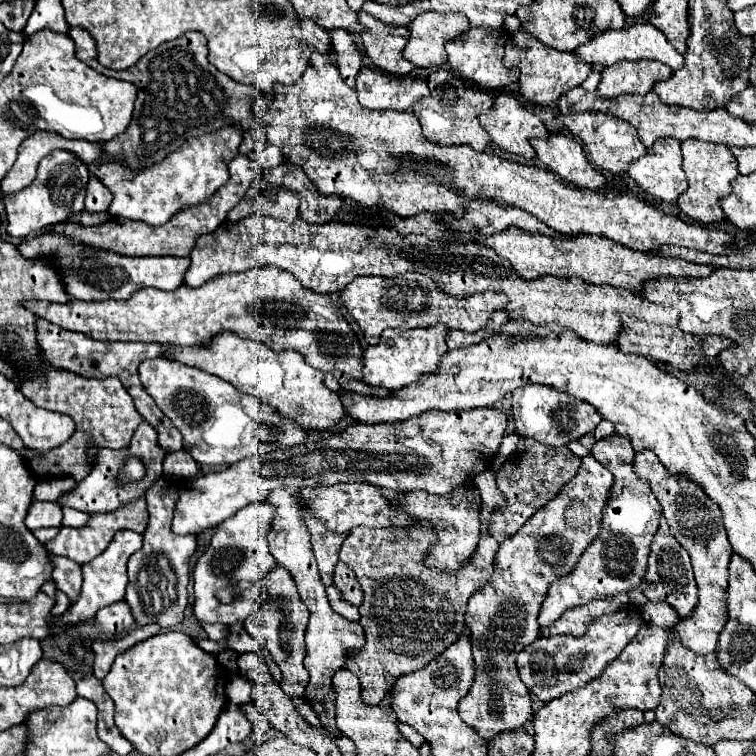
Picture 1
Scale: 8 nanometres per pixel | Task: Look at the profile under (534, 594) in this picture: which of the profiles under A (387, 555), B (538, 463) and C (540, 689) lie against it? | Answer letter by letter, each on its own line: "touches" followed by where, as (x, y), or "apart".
A: touches (479, 588)
B: touches (544, 504)
C: touches (517, 668)

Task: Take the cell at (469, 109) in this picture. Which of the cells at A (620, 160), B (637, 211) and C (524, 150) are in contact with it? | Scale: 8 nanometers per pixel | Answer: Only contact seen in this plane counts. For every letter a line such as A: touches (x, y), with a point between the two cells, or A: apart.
A: apart
B: touches (441, 144)
C: touches (480, 121)

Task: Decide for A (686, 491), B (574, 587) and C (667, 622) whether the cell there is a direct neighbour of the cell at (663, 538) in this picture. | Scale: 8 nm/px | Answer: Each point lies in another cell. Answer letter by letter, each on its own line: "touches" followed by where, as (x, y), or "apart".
A: touches (690, 562)
B: touches (649, 551)
C: touches (668, 604)

